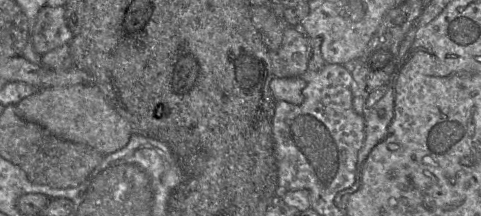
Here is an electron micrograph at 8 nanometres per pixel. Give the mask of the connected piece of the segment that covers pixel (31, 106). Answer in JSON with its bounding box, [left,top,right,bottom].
[16,83,133,156]

